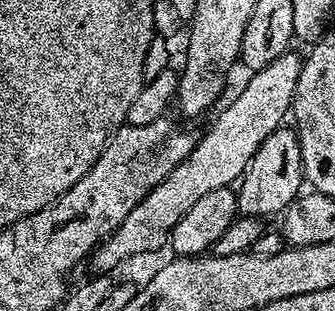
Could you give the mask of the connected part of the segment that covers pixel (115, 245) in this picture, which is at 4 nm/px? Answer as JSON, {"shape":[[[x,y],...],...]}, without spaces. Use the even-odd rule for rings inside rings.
{"shape":[[[295,50],[282,52],[269,66],[250,73],[246,78],[247,85],[232,98],[231,104],[224,103],[218,109],[219,117],[207,128],[204,136],[200,135],[195,142],[195,149],[163,181],[125,218],[110,236],[89,256],[91,272],[95,274],[111,274],[122,260],[130,256],[143,256],[146,252],[155,252],[168,243],[171,228],[181,222],[183,215],[205,194],[212,190],[231,188],[242,177],[249,166],[253,154],[288,119],[295,103],[295,87],[297,78],[303,69],[301,56]],[[224,107],[224,108],[223,108]],[[223,108],[223,109],[222,109]]]}

